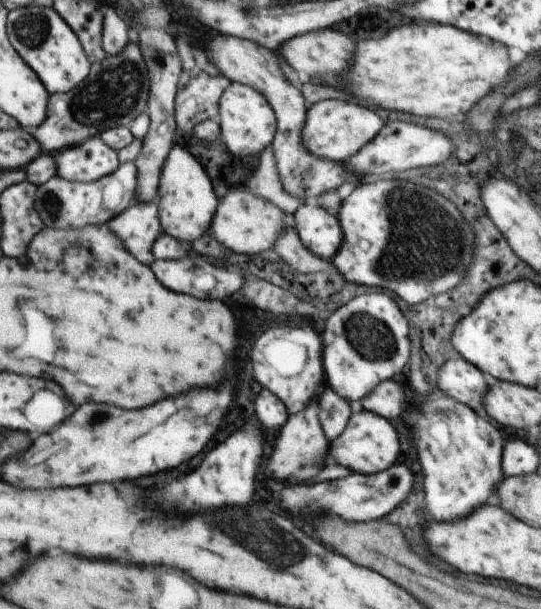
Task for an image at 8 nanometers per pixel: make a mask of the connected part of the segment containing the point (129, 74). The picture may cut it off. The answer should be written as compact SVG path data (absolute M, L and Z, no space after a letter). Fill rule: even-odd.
M129 42L120 54L108 55L90 67L89 75L81 84L67 93L54 93L48 101L50 112L36 128L27 129L42 145L43 153L68 148L82 143L105 130L129 127L145 112L150 92L148 67L137 42Z

